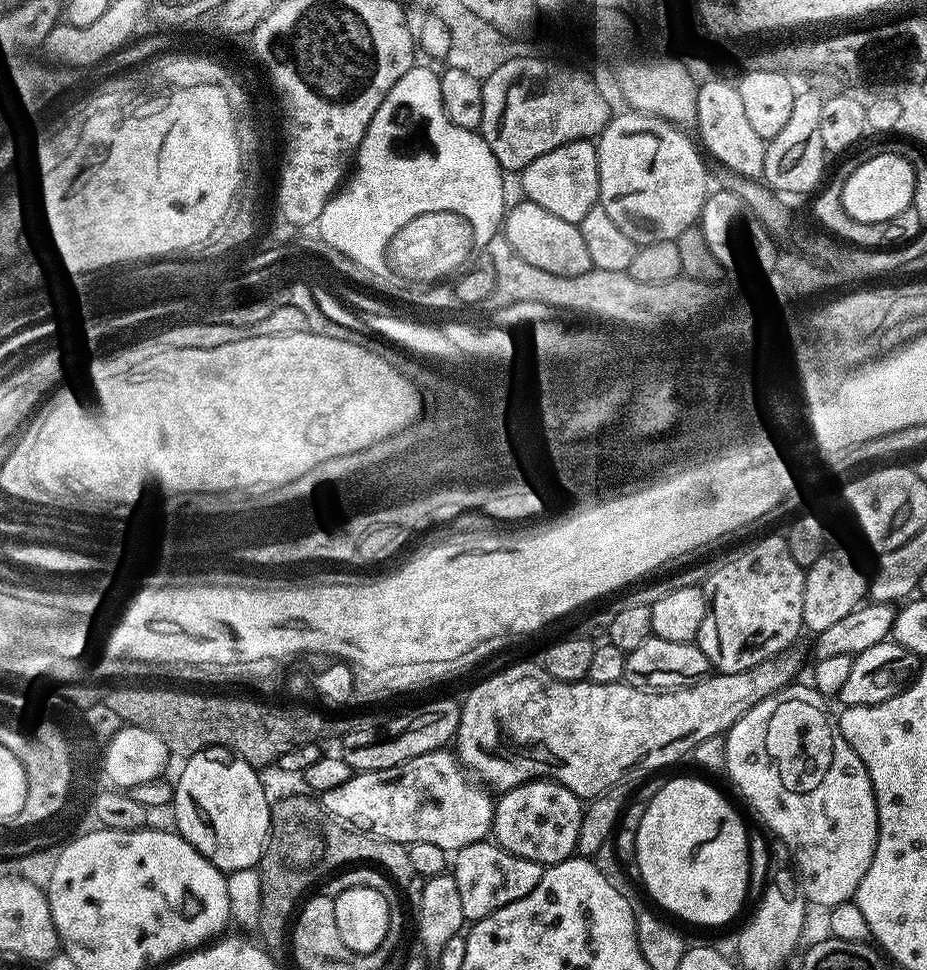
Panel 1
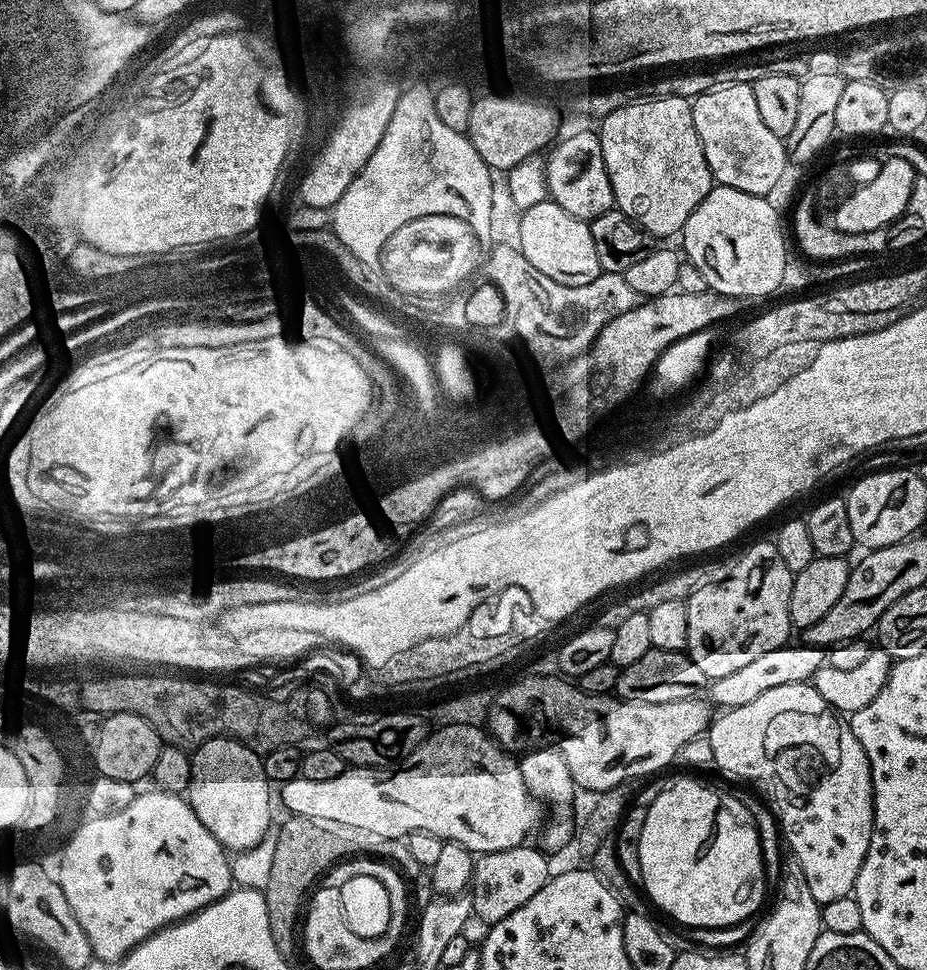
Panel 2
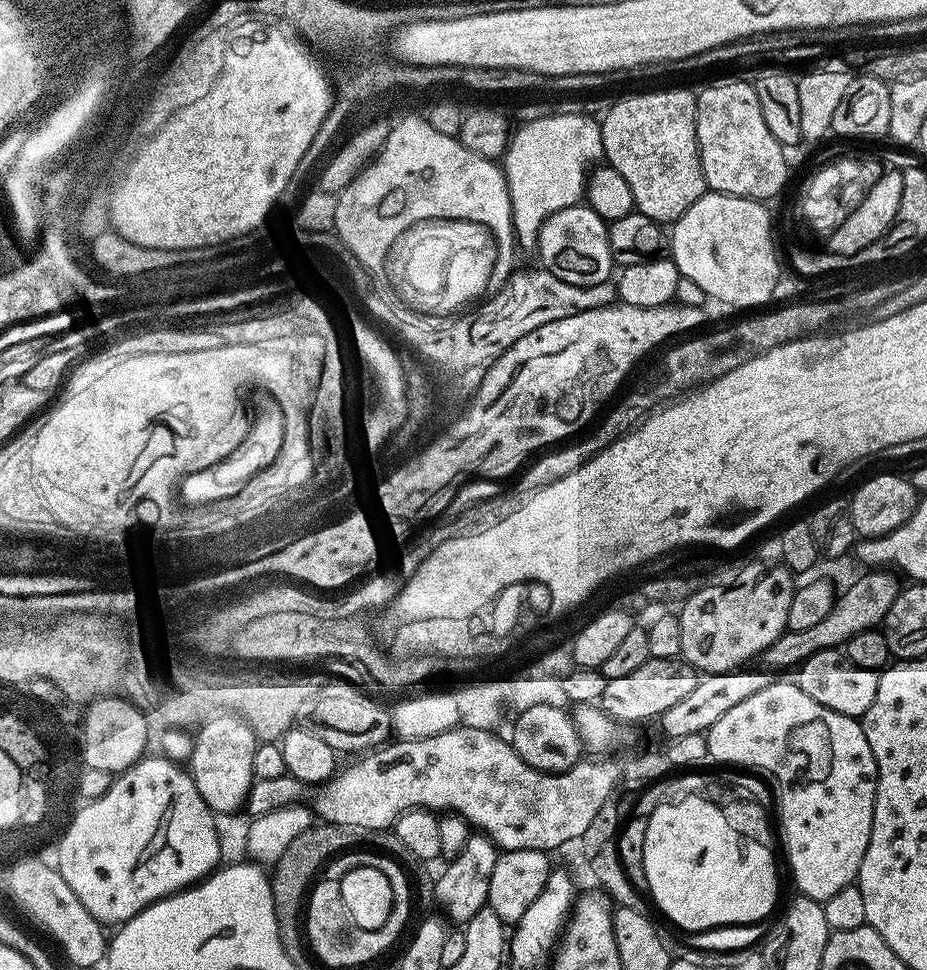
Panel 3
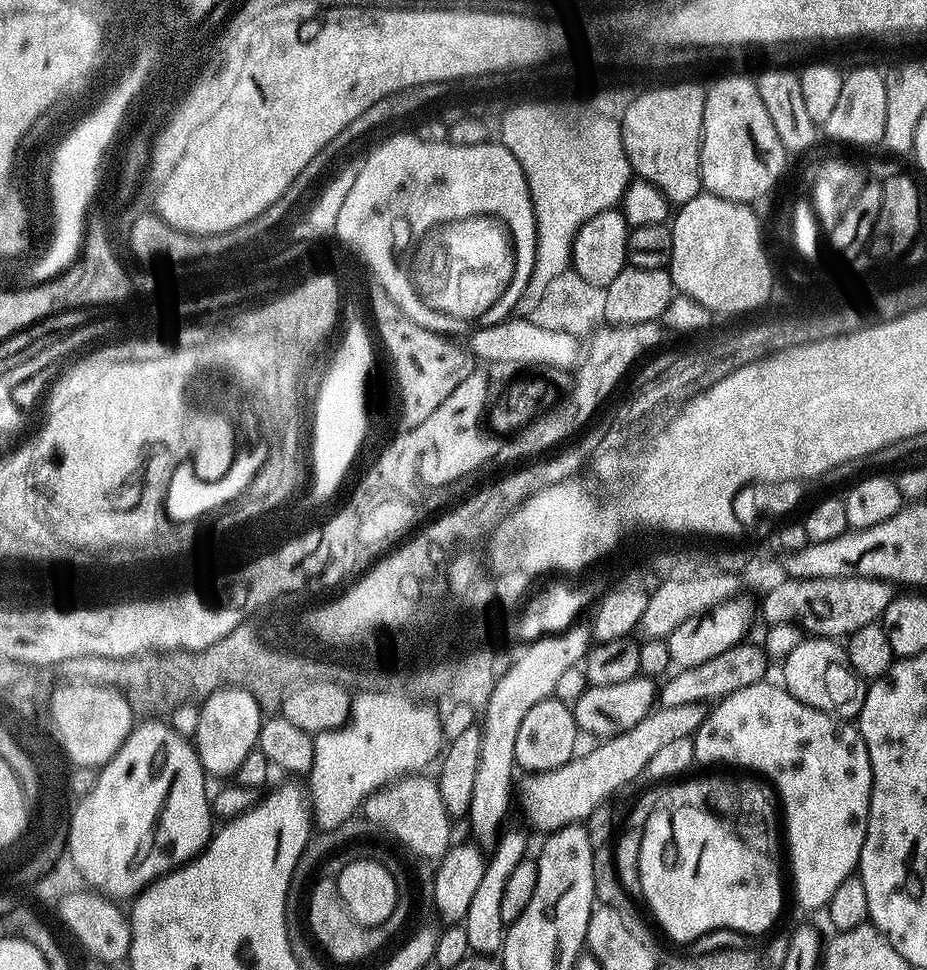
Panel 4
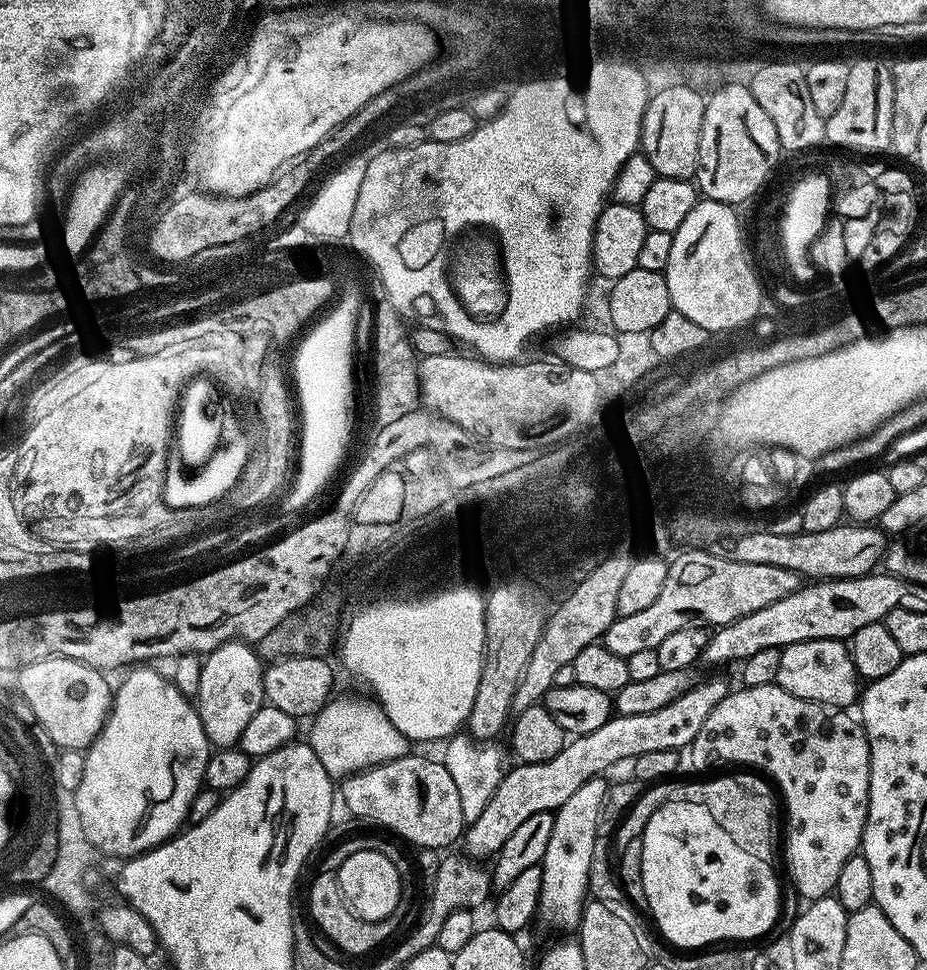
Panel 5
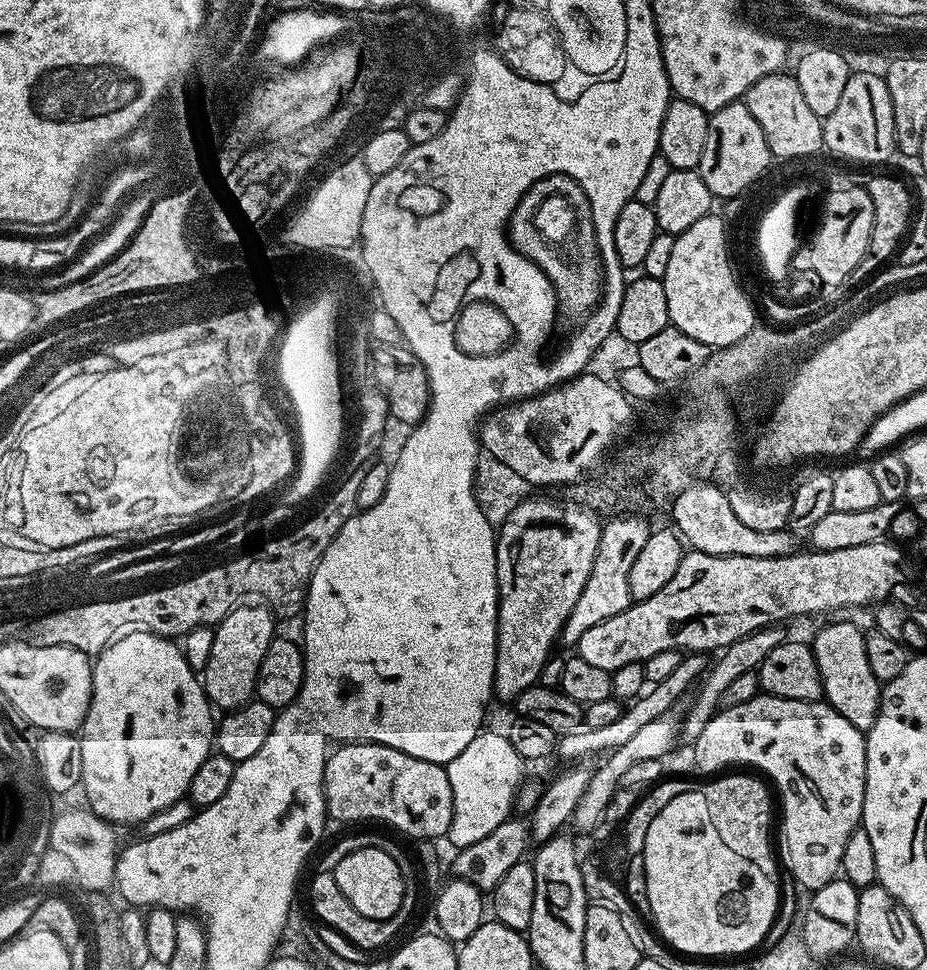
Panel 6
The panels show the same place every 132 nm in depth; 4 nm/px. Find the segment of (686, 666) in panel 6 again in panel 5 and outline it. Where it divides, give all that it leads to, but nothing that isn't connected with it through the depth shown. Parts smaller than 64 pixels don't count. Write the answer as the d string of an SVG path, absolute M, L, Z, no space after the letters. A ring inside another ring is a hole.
M891 574L876 576L851 576L849 580L821 580L808 582L801 586L797 592L774 602L770 606L762 606L762 610L754 610L754 614L746 614L746 618L738 618L729 624L719 625L709 635L706 646L702 650L700 660L708 664L732 664L754 658L758 650L770 650L771 648L785 648L798 642L810 642L811 640L843 640L847 641L862 626L881 623L890 610L901 607L910 591L907 580L899 580Z

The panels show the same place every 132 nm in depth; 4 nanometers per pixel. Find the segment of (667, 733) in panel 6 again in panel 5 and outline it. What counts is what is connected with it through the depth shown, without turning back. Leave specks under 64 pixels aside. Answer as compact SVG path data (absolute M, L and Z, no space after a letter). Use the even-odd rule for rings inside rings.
M597 778L578 786L578 791L567 802L555 809L555 820L550 840L542 861L542 890L540 891L539 923L548 928L572 928L580 923L580 915L588 893L590 860L596 836L600 807L608 792L609 781Z

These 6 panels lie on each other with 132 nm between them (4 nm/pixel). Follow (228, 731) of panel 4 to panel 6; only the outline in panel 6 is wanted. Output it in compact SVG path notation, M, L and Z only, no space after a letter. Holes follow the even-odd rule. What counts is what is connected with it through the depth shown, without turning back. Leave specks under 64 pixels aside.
M249 602L241 604L230 614L226 614L226 618L215 625L214 646L210 646L210 658L202 670L202 683L204 693L208 695L209 701L217 709L235 710L253 699L256 690L258 666L262 666L262 658L266 654L270 642L277 635L276 623L278 623L278 620L271 608L260 602Z

